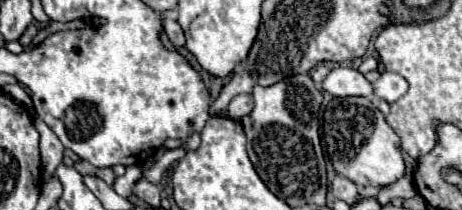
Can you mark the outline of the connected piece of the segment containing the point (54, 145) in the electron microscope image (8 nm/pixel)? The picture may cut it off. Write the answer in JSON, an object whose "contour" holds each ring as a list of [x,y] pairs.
{"contour":[[[35,118],[35,128],[41,136],[41,170],[43,170],[43,178],[51,178],[55,174],[55,168],[63,160],[63,150],[65,148],[61,144],[61,140],[55,136],[55,132],[41,118]]]}

